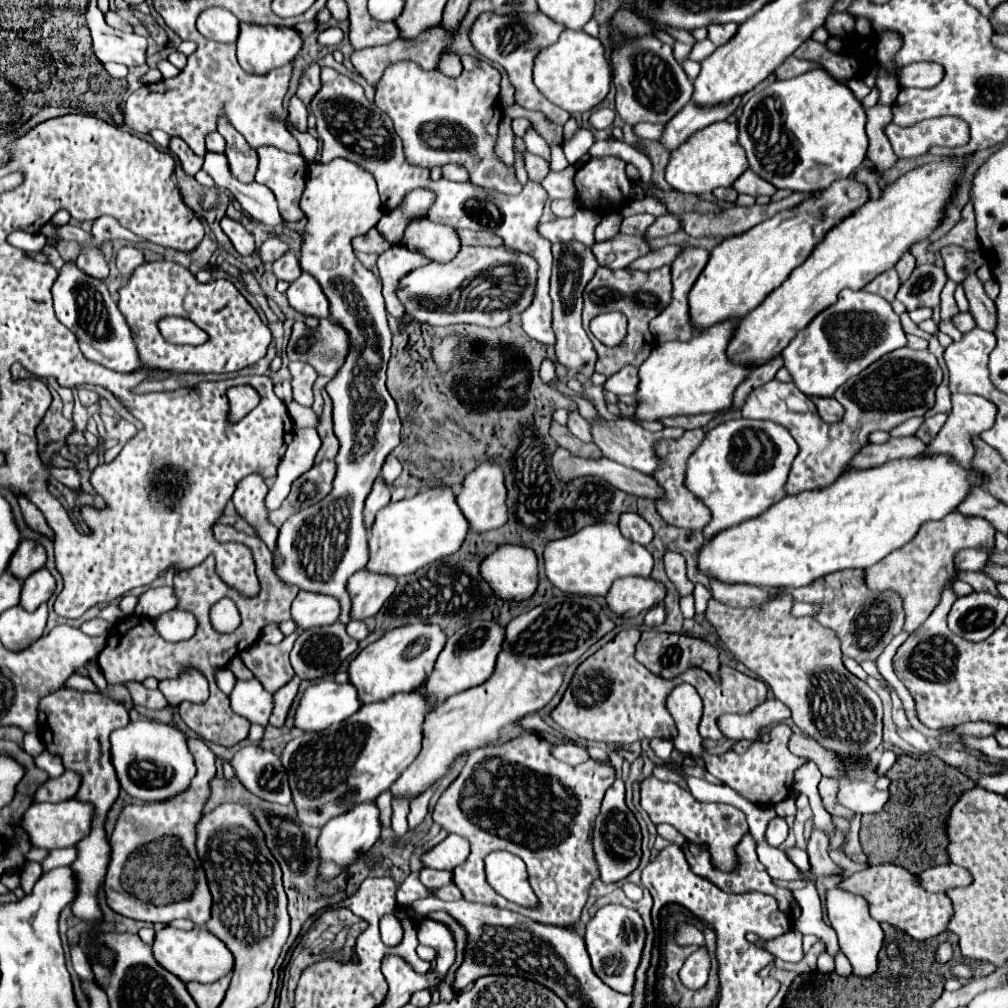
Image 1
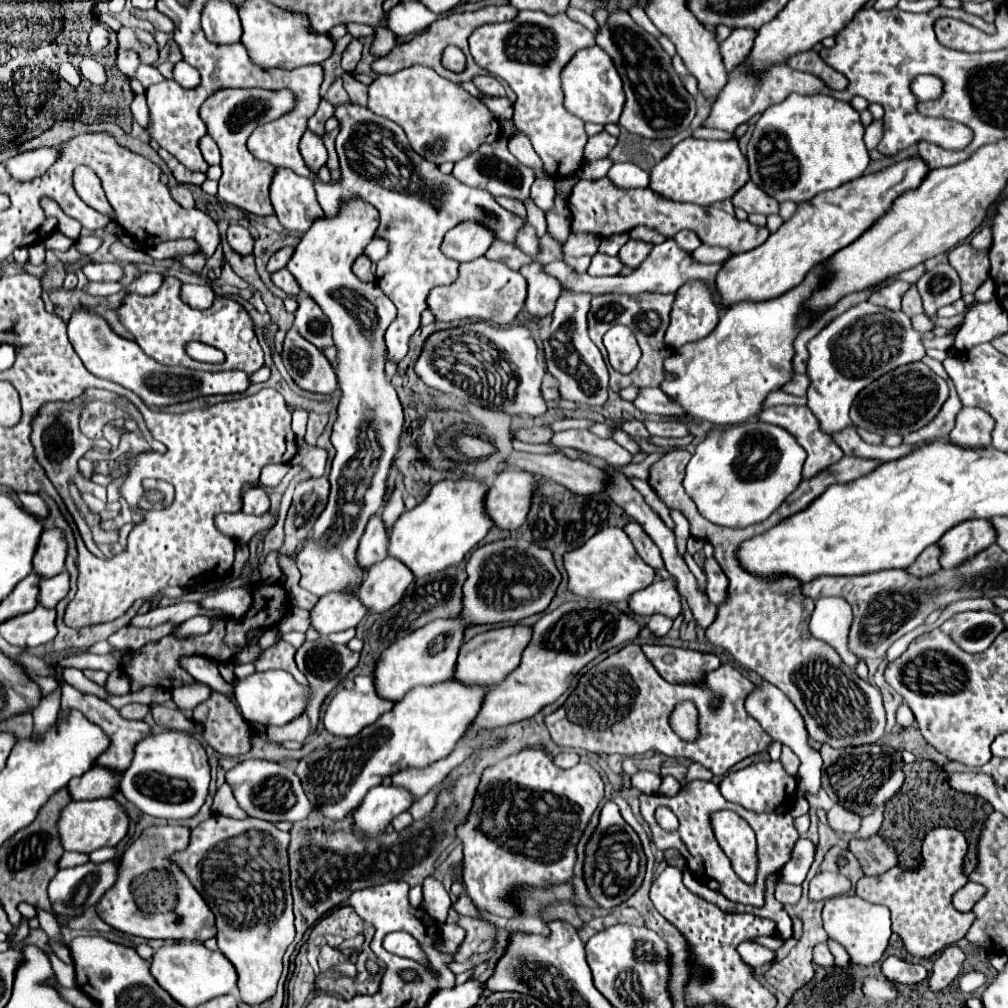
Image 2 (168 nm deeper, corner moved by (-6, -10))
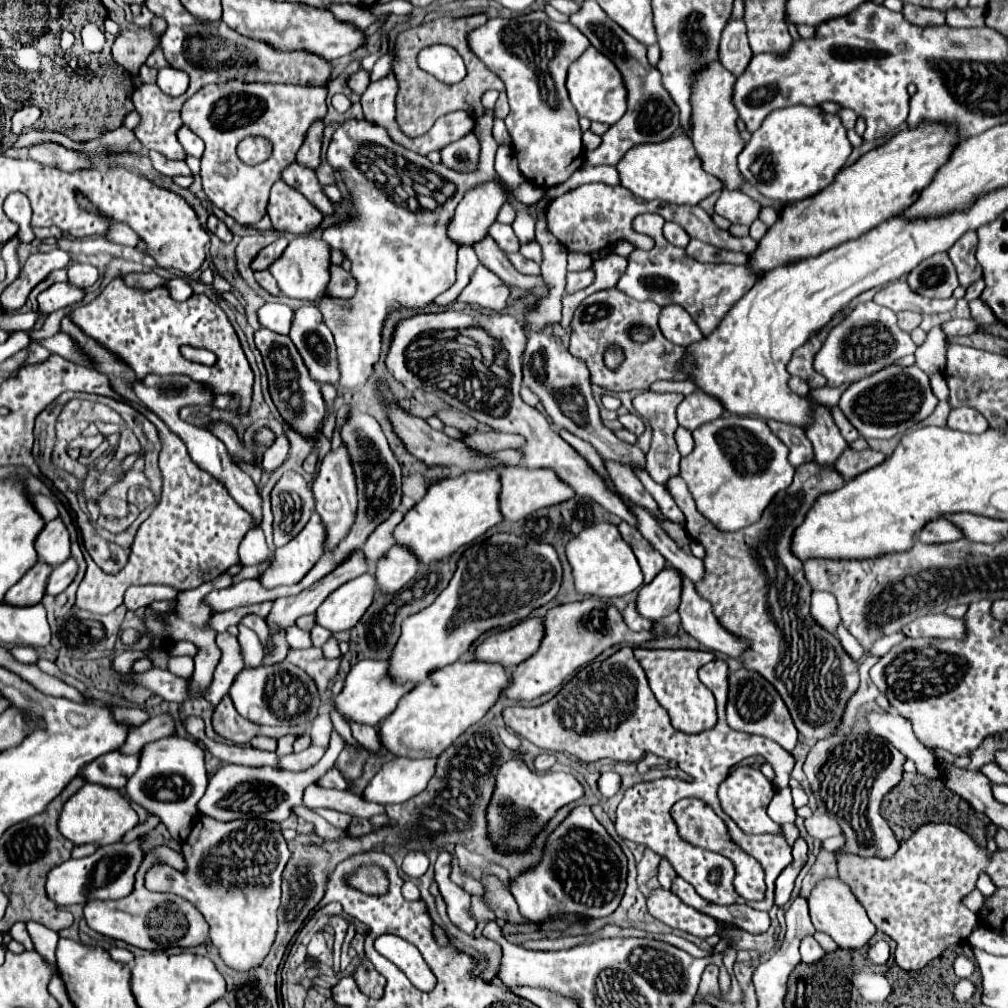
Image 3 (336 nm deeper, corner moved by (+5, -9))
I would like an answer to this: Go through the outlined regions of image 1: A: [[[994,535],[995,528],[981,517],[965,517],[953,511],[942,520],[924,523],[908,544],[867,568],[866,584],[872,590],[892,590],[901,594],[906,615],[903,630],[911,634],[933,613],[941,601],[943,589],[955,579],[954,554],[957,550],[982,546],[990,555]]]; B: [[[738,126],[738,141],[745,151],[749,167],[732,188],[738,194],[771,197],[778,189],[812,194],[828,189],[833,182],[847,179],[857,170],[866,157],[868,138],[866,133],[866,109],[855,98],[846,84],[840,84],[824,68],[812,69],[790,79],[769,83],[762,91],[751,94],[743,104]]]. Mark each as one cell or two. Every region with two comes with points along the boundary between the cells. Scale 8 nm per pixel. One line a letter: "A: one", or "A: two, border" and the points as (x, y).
A: one
B: two, border (747, 168), (753, 170), (777, 189)

